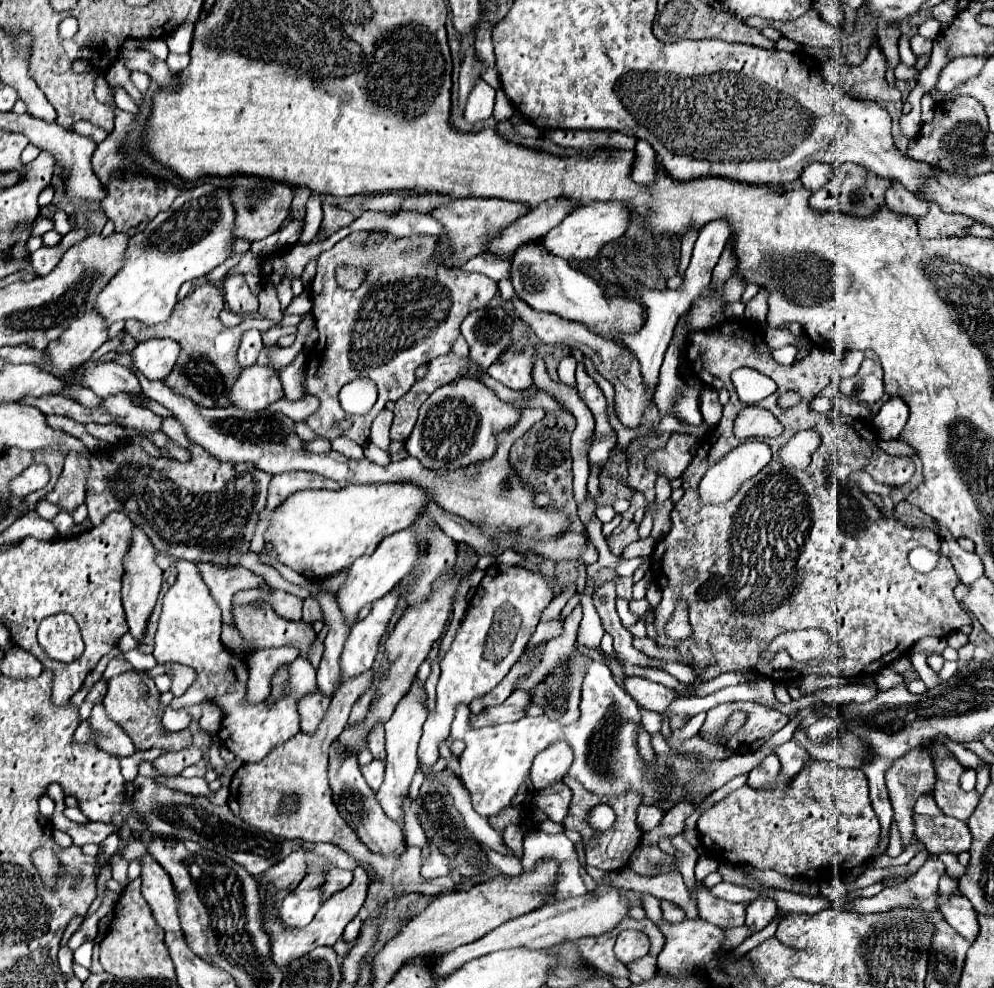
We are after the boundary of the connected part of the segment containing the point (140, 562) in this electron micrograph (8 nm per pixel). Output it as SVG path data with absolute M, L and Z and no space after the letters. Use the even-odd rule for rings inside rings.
M133 525L133 535L131 535L131 547L123 559L123 567L125 567L125 575L123 575L123 587L121 587L121 597L123 597L123 607L127 613L127 623L129 623L129 631L131 635L141 641L147 619L153 611L153 605L157 601L159 589L161 589L161 575L163 571L159 569L159 565L155 563L155 545L151 543L151 539L147 539L147 535L143 533L143 529L139 525Z

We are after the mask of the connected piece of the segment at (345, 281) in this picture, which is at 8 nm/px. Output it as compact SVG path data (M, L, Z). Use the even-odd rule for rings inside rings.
M339 267L337 269L337 281L345 289L357 289L363 279L365 279L363 269L357 269L357 267Z

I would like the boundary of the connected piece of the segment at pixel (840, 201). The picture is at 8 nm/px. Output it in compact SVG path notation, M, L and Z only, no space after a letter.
M843 163L843 165L835 165L833 179L821 191L811 195L809 205L811 205L811 209L815 209L819 213L827 213L827 211L831 211L831 195L833 195L833 209L835 211L867 219L867 217L875 215L877 211L881 211L881 207L885 205L883 195L887 193L887 187L891 187L889 179L871 175L871 171L867 171L865 167L859 167L857 163Z

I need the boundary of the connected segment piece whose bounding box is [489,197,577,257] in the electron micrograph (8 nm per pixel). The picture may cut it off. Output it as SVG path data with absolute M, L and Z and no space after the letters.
M567 197L543 201L541 205L533 207L525 217L507 227L499 237L495 237L489 245L489 251L497 257L513 255L521 243L529 243L539 239L539 235L547 235L547 231L551 231L551 227L557 227L575 207L577 203Z

